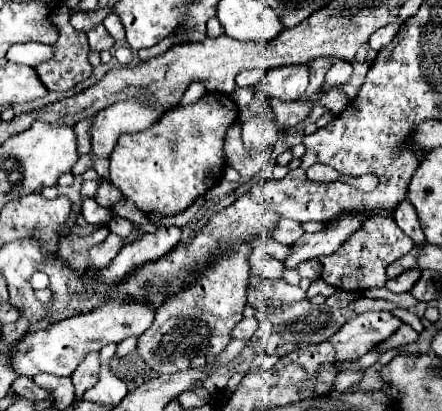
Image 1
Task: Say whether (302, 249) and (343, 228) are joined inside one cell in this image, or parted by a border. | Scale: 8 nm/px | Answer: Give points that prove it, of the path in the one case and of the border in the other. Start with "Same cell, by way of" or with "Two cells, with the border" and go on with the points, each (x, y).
Same cell, by way of (328, 247)

